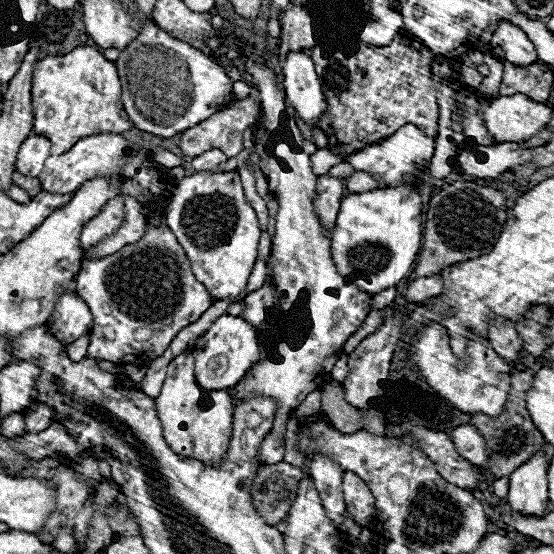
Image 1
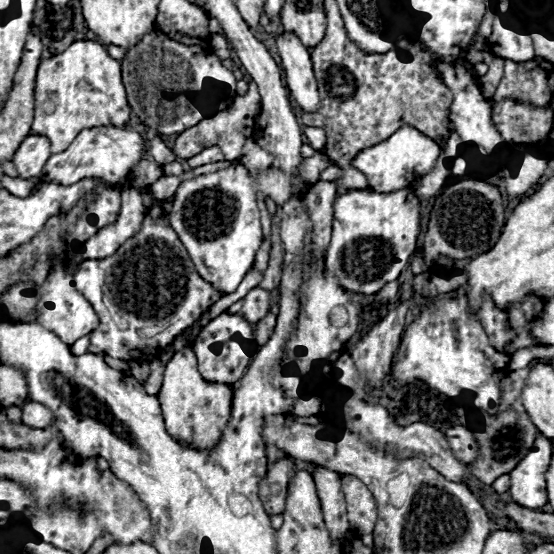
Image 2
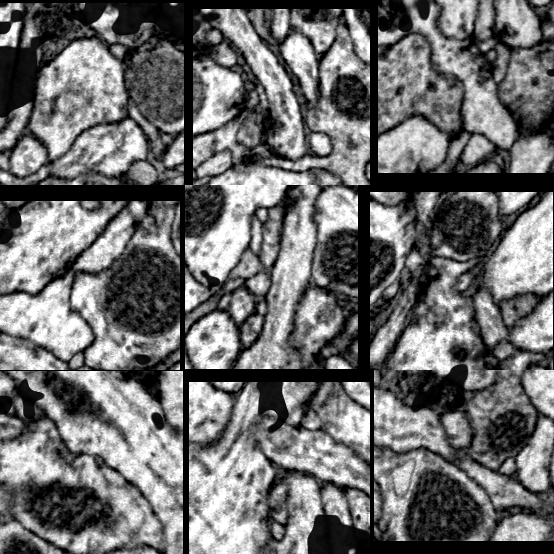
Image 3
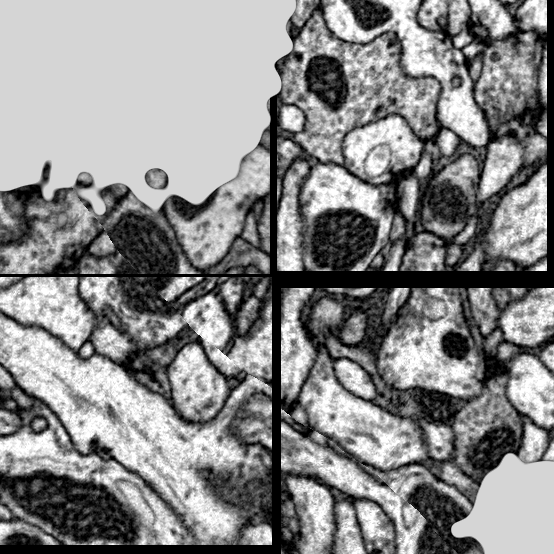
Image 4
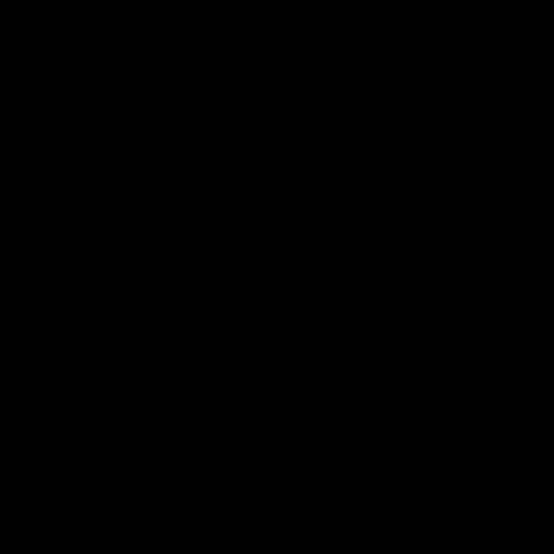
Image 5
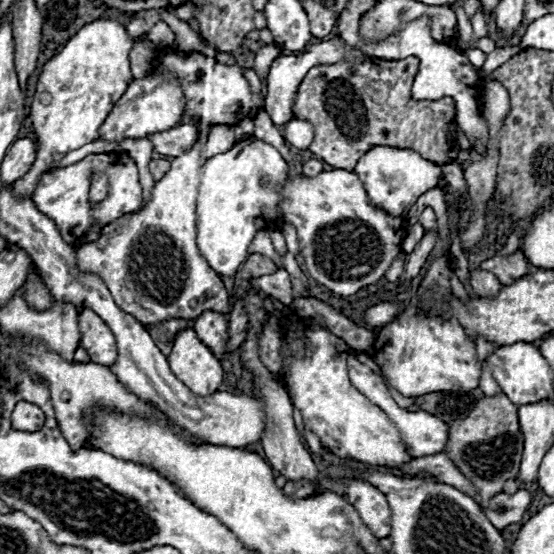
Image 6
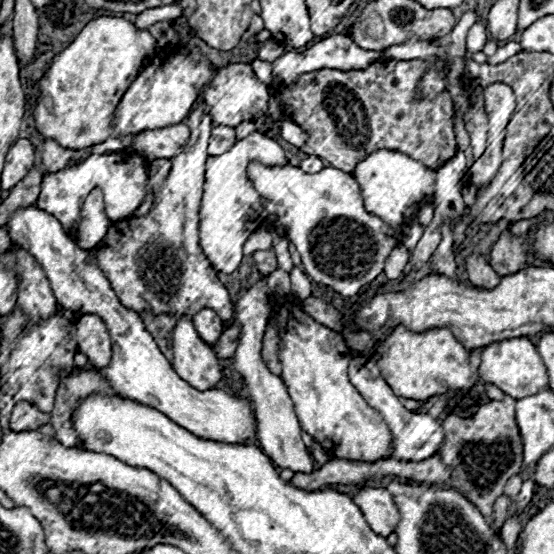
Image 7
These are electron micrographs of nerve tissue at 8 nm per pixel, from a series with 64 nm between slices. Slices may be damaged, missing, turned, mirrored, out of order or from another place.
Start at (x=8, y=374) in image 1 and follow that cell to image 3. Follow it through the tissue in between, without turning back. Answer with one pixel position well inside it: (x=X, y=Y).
(x=3, y=390)

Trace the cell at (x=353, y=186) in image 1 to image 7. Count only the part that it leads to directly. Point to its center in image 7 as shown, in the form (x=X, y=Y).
(x=348, y=115)

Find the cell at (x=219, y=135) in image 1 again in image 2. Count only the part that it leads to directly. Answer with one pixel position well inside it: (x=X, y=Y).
(x=225, y=130)

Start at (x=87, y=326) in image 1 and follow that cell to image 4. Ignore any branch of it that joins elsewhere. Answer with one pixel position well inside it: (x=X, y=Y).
(x=51, y=301)

